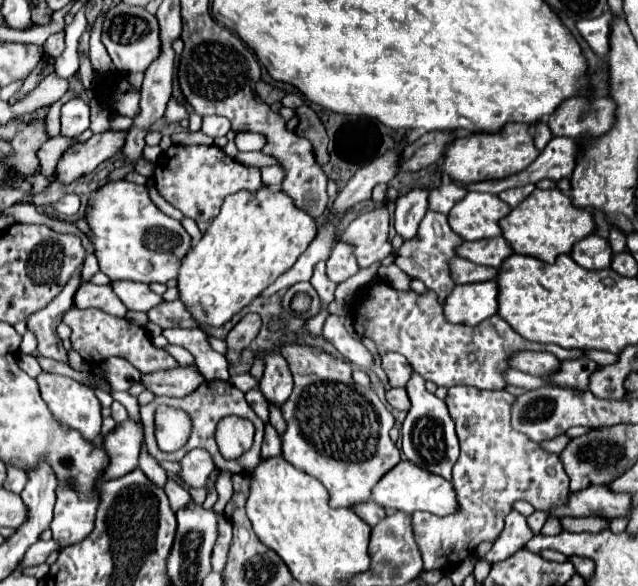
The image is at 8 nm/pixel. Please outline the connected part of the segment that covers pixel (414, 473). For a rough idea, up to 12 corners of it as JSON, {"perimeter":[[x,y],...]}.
{"perimeter":[[395,464],[371,500],[385,510],[457,510],[451,482],[415,466]]}

